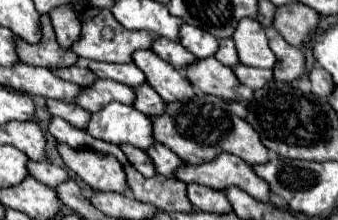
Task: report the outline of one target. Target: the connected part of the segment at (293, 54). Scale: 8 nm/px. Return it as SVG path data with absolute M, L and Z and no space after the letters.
M281 35L269 41L273 53L277 55L277 67L273 69L273 75L277 81L291 83L299 79L305 71L305 55L301 49L289 45Z

